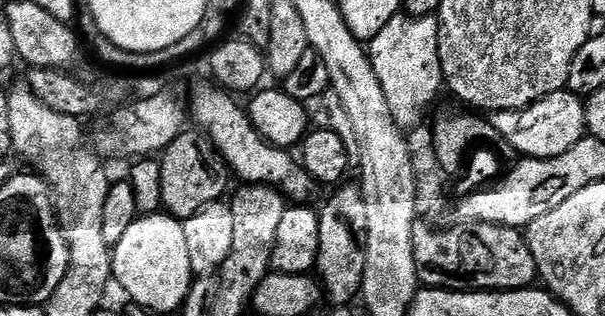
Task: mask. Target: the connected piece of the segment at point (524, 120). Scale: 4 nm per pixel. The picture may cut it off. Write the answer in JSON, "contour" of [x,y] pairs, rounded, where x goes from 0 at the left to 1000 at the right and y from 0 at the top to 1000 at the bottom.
{"contour":[[[940,285],[906,297],[898,316],[888,316],[861,351],[815,358],[813,389],[856,487],[879,506],[919,500],[945,475],[945,462],[952,462],[952,449],[970,427],[964,307],[952,304]]]}

